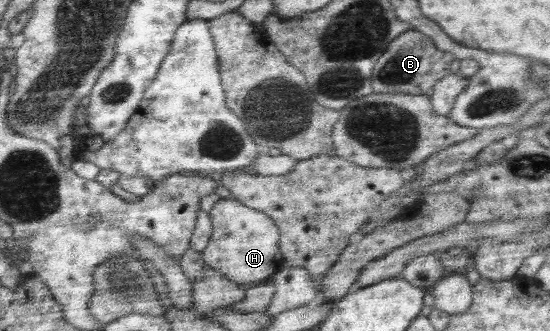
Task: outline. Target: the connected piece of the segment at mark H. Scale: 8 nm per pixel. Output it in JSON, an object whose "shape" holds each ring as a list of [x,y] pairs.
{"shape":[[[231,197],[220,198],[208,214],[213,222],[213,233],[209,245],[201,251],[205,265],[224,273],[226,277],[232,278],[241,286],[264,283],[281,271],[286,259],[279,248],[279,227],[266,213],[252,209],[250,206],[242,205],[242,202]]]}

